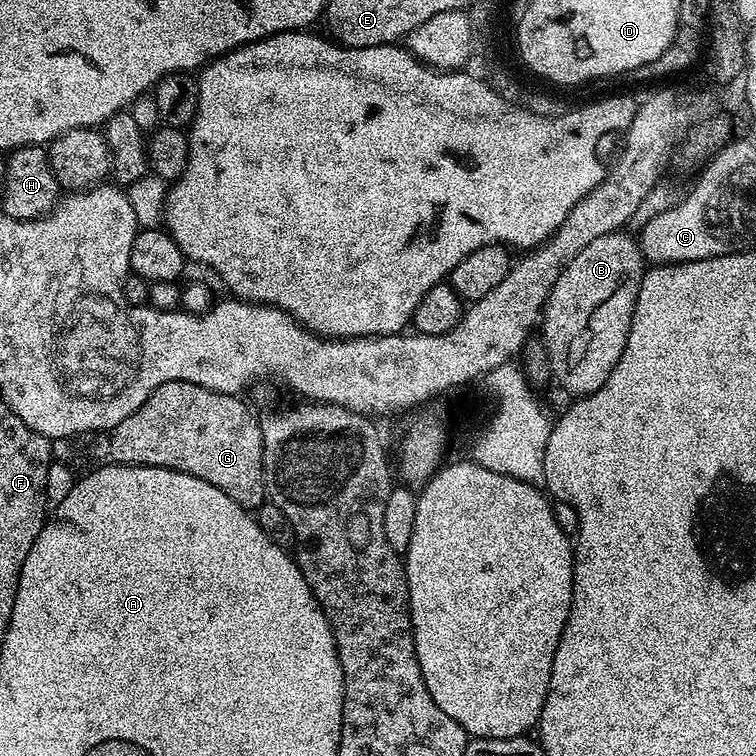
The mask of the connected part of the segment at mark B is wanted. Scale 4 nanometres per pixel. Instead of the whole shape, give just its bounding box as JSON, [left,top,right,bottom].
[542,231,646,398]

